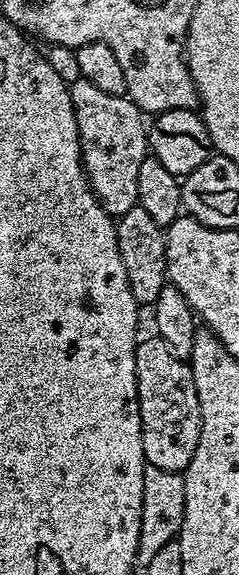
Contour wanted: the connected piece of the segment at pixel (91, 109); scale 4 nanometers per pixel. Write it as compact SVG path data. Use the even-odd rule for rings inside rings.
M80 79L68 85L81 143L81 167L97 201L114 218L138 207L139 166L147 155L147 120L128 95L103 94L99 86Z

